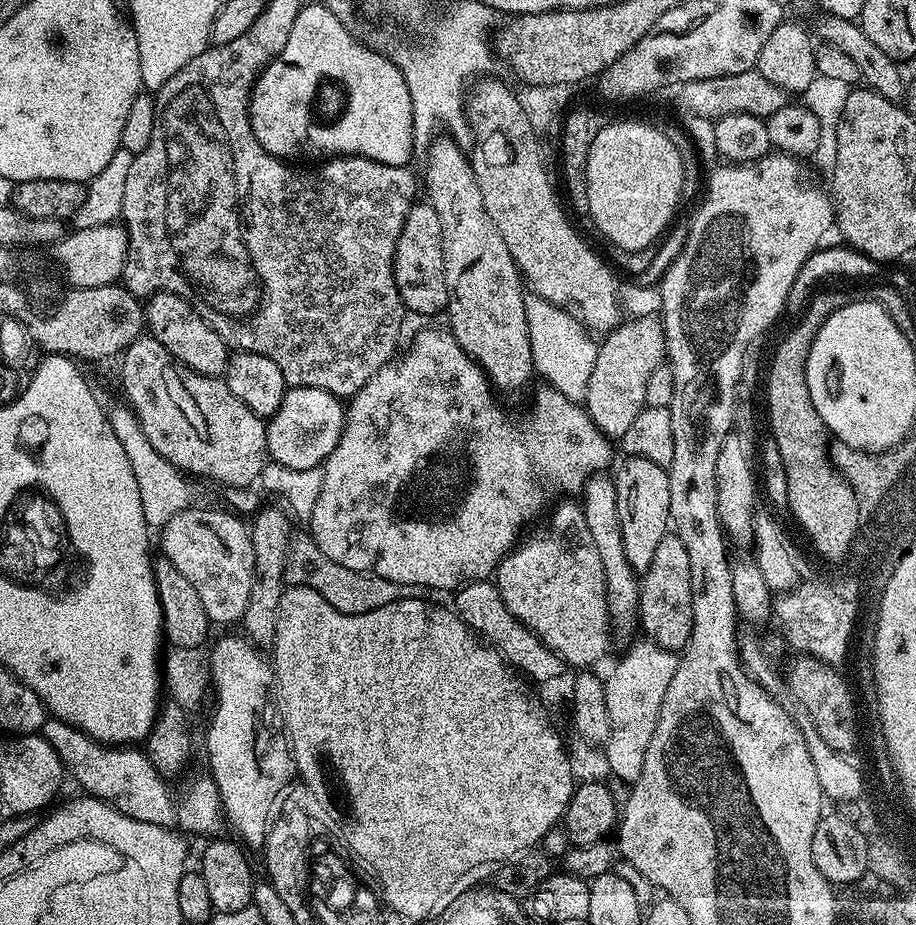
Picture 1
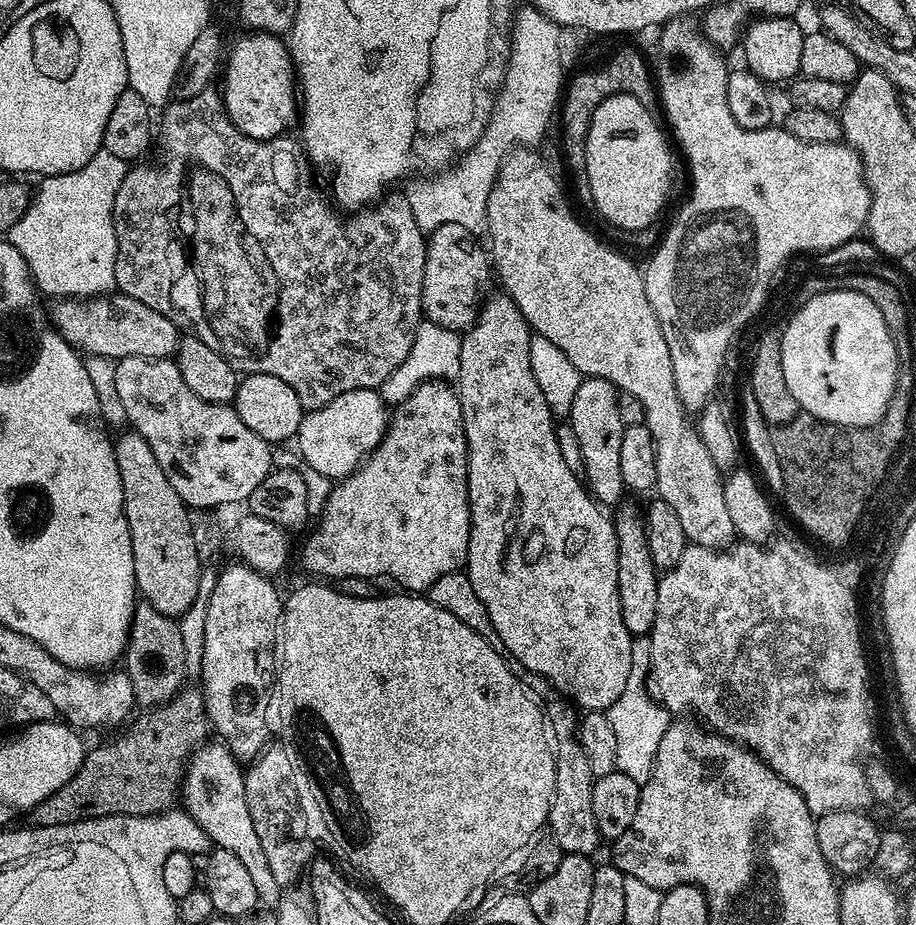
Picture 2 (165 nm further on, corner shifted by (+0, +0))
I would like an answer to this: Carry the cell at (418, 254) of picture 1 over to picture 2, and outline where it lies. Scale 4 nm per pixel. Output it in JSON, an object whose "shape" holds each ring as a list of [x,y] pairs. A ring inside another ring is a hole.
{"shape":[[[446,222],[444,226],[438,226],[427,237],[428,257],[424,267],[424,285],[422,286],[422,312],[431,323],[438,326],[446,326],[450,330],[463,333],[472,327],[476,321],[478,305],[481,303],[480,291],[488,280],[488,268],[490,272],[490,256],[482,245],[476,241],[477,237],[466,226],[458,226],[458,222]]]}

